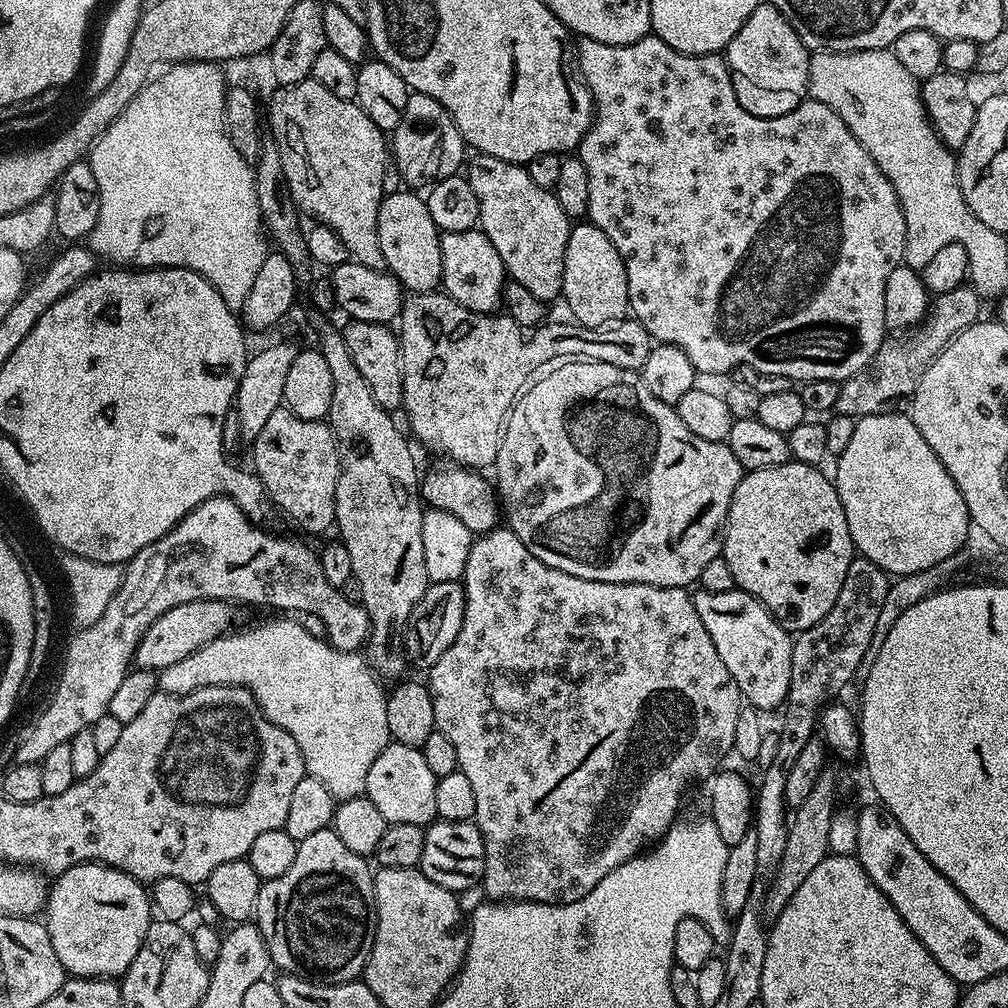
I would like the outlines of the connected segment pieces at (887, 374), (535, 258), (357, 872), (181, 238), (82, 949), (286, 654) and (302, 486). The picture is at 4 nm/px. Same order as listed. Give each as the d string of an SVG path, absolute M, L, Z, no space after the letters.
M963 284L955 287L954 290L939 293L931 301L927 314L914 331L901 335L904 336L901 339L892 337L885 339L883 346L875 352L875 356L871 362L865 365L860 372L855 373L852 377L841 383L840 393L834 407L835 411L841 416L859 418L881 411L885 406L891 405L888 404L891 400L900 400L903 396L904 399L911 397L912 392L918 386L920 375L927 370L933 358L939 356L941 349L947 346L949 341L962 329L966 329L979 321L982 314L980 313L980 304L982 304L982 298L970 284Z
M473 155L466 168L470 186L478 197L480 231L494 242L498 258L502 258L504 271L514 282L526 286L534 298L545 302L562 293L562 270L568 235L573 221L558 206L555 191L538 186L522 164L502 162L493 156Z
M326 827L297 843L294 863L290 870L286 870L286 874L261 883L254 923L266 942L273 965L277 969L280 967L281 973L326 984L344 984L363 973L376 933L374 872L371 867L368 869L368 863L365 857L348 849L335 830Z
M194 60L161 71L161 76L145 84L96 139L90 163L98 182L100 205L98 222L86 244L97 257L105 256L116 266L194 270L222 294L229 306L240 310L270 248L262 233L253 165L234 150L224 130L226 83L216 68L215 63Z
M95 862L70 866L70 870L66 870L51 881L50 889L46 894L47 912L46 923L50 942L54 942L54 954L58 954L58 962L62 962L69 977L123 977L130 962L134 962L146 938L146 930L154 919L154 905L150 899L149 889L141 881L135 880L122 870Z
M280 619L284 620L272 620L269 624L256 624L253 628L242 629L241 632L236 632L237 630L229 631L227 634L209 641L208 644L203 644L186 658L182 658L180 662L174 662L174 666L159 669L159 691L185 696L207 684L233 684L239 688L248 688L254 694L258 706L264 711L265 718L270 722L274 722L274 726L282 726L282 730L286 730L286 734L290 734L290 738L294 738L294 742L298 742L298 750L304 759L304 771L307 775L318 778L322 782L322 786L326 786L326 790L330 790L330 794L338 802L349 800L355 796L363 796L365 795L366 774L370 774L370 766L374 766L374 758L378 758L380 751L390 742L388 727L386 726L385 689L380 689L379 682L381 683L381 681L378 679L377 673L371 663L359 651L343 652L338 650L334 645L328 643L327 639L307 632L295 619Z
M286 406L270 414L258 438L251 441L251 467L265 486L268 497L296 524L308 532L324 532L336 523L336 483L340 473L340 455L336 439L324 420L298 418Z

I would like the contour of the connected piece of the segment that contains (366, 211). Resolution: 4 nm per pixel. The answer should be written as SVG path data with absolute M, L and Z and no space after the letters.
M314 79L303 80L297 84L286 84L275 89L277 92L273 94L272 101L269 102L268 108L266 104L266 120L272 123L271 139L275 140L278 146L278 154L282 158L282 170L284 171L284 183L288 189L289 196L292 197L293 204L305 217L313 216L313 221L324 224L328 228L334 230L334 234L338 234L338 238L342 238L342 242L346 246L349 257L355 263L362 266L370 266L370 270L378 270L379 272L386 269L386 258L382 258L382 245L378 242L378 210L380 202L386 195L386 187L384 188L384 171L390 168L390 148L386 143L385 129L378 127L374 122L370 122L370 114L366 114L366 110L362 110L355 100L347 100L346 98L337 98L334 94L330 94L330 90L325 90L322 86L318 86L318 82Z

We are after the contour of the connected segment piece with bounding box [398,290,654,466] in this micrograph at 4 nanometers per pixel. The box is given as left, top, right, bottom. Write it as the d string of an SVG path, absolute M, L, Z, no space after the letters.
M440 290L409 295L403 301L398 317L398 339L404 391L402 412L408 415L408 424L413 432L411 435L416 435L426 447L445 452L443 455L457 464L491 465L498 452L504 421L512 411L516 397L545 366L561 358L583 358L601 360L619 368L640 370L654 347L648 331L634 318L603 324L600 328L585 328L575 322L548 323L541 322L535 328L527 328L511 320L507 314L471 312Z

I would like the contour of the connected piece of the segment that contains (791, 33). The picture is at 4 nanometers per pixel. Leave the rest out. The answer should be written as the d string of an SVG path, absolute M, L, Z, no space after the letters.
M762 2L752 11L750 18L742 22L738 34L734 34L734 38L728 43L726 49L726 63L739 79L741 76L742 79L749 80L754 87L761 88L764 92L781 92L784 96L800 96L796 98L808 96L809 59L810 49L804 45L802 38L798 38L794 26L790 26L790 22L786 22L784 15L770 2Z

